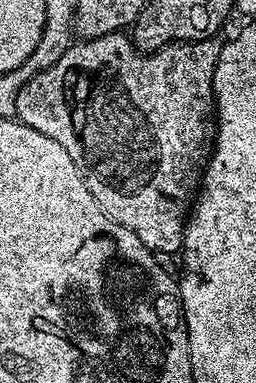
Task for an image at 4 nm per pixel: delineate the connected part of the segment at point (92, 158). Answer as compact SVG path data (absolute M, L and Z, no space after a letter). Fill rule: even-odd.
M124 31L103 34L99 38L90 40L81 38L70 43L69 49L51 66L47 66L42 72L36 72L25 85L17 91L16 119L21 123L39 130L39 134L47 134L47 138L55 138L63 150L75 162L79 174L87 182L87 190L99 202L99 206L119 226L127 226L143 246L147 246L150 252L169 251L180 253L182 244L185 243L185 226L187 217L191 211L191 205L195 200L195 193L201 183L201 177L205 171L206 163L213 155L213 146L217 139L217 121L215 119L215 101L213 98L213 79L215 78L215 66L219 62L222 41L217 36L209 36L206 40L186 40L166 44L164 48L142 51Z

